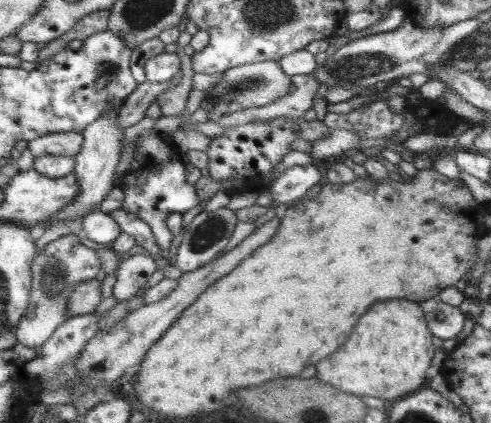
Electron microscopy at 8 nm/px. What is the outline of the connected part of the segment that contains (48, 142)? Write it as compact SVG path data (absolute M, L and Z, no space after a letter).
M61 132L37 137L28 142L33 158L49 154L51 156L74 157L83 144L83 136L79 132Z

